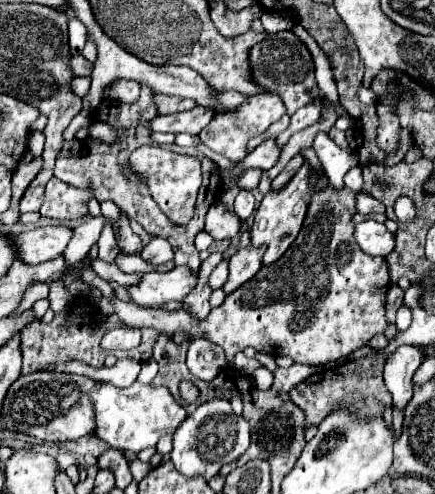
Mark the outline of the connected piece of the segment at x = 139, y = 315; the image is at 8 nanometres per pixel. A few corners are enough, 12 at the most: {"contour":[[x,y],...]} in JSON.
{"contour":[[355,193],[313,195],[289,251],[197,319],[85,271],[125,327],[321,365],[385,333],[387,262]]}

